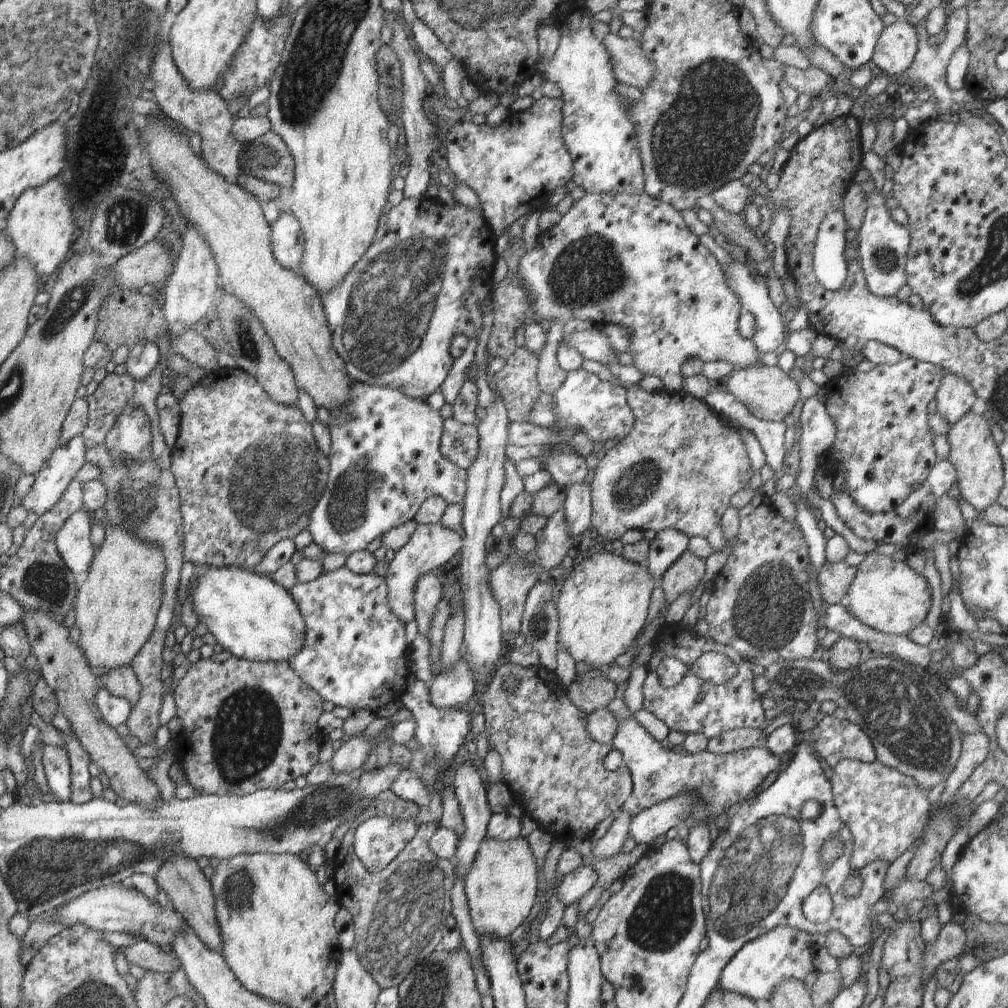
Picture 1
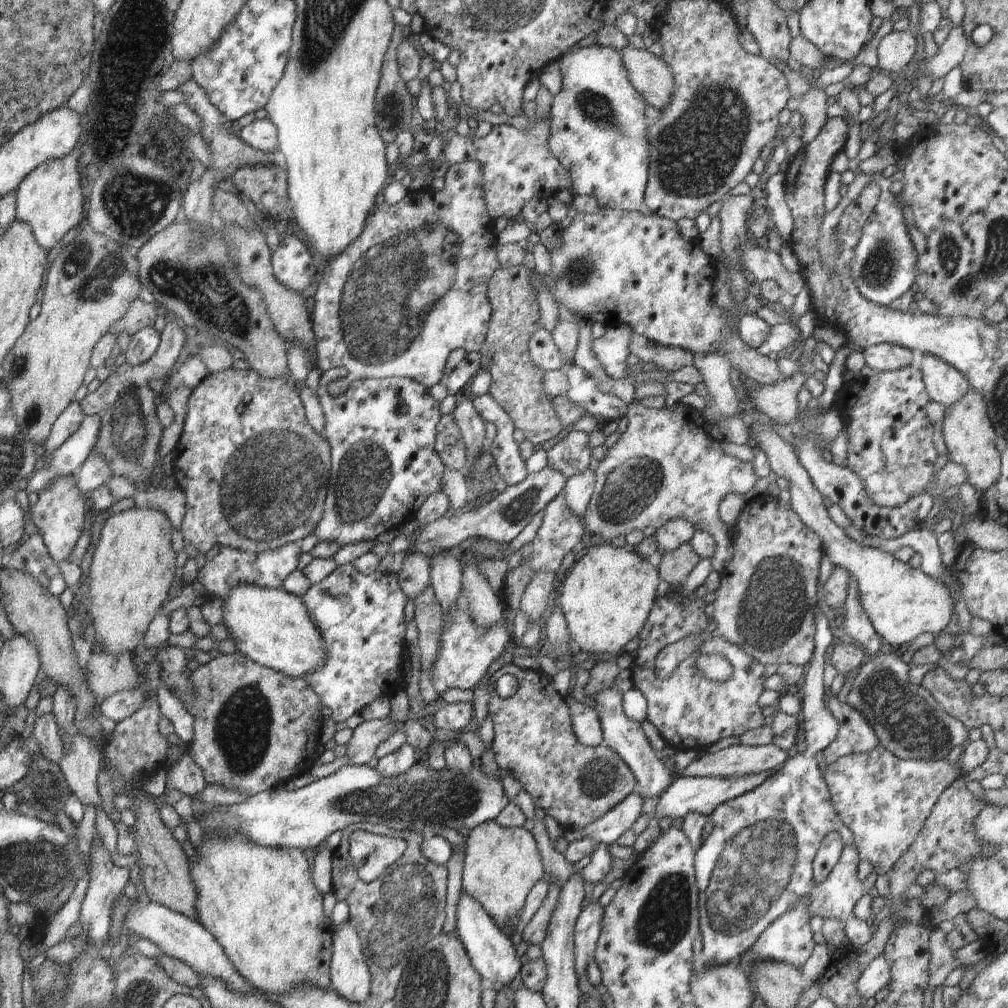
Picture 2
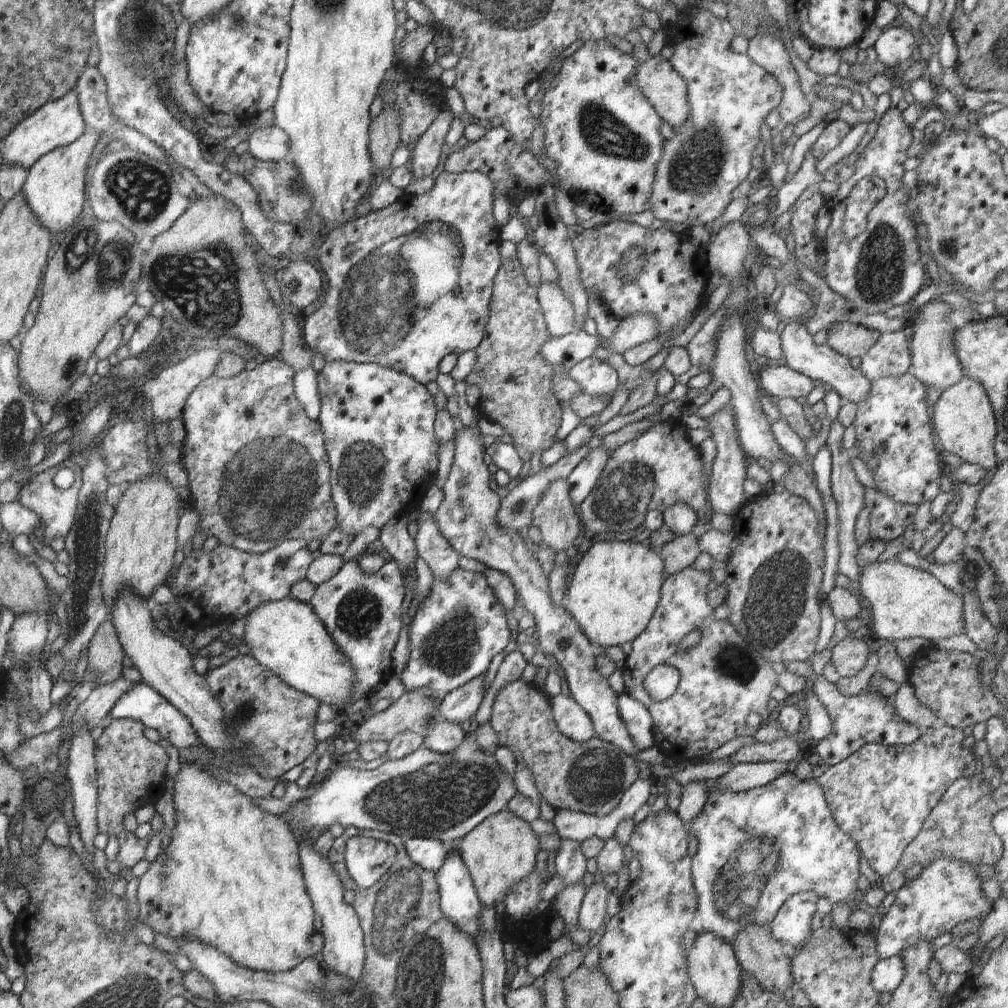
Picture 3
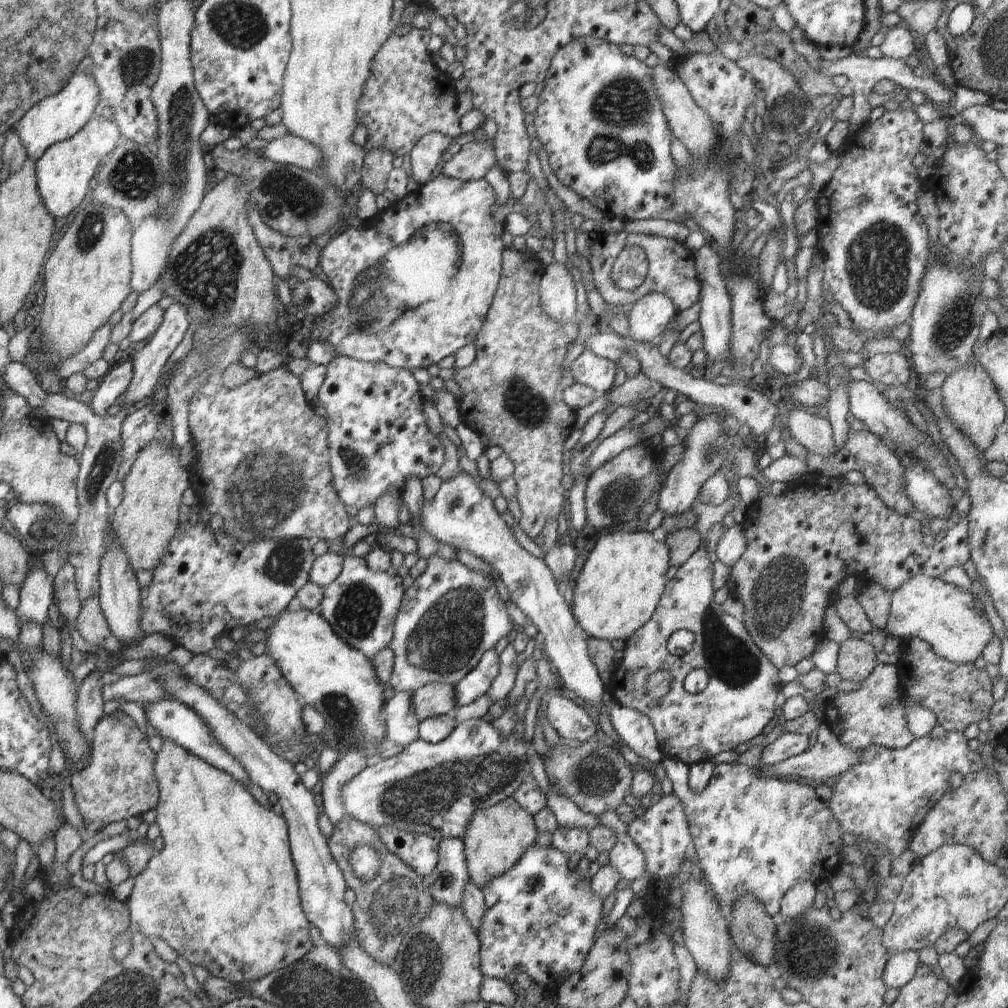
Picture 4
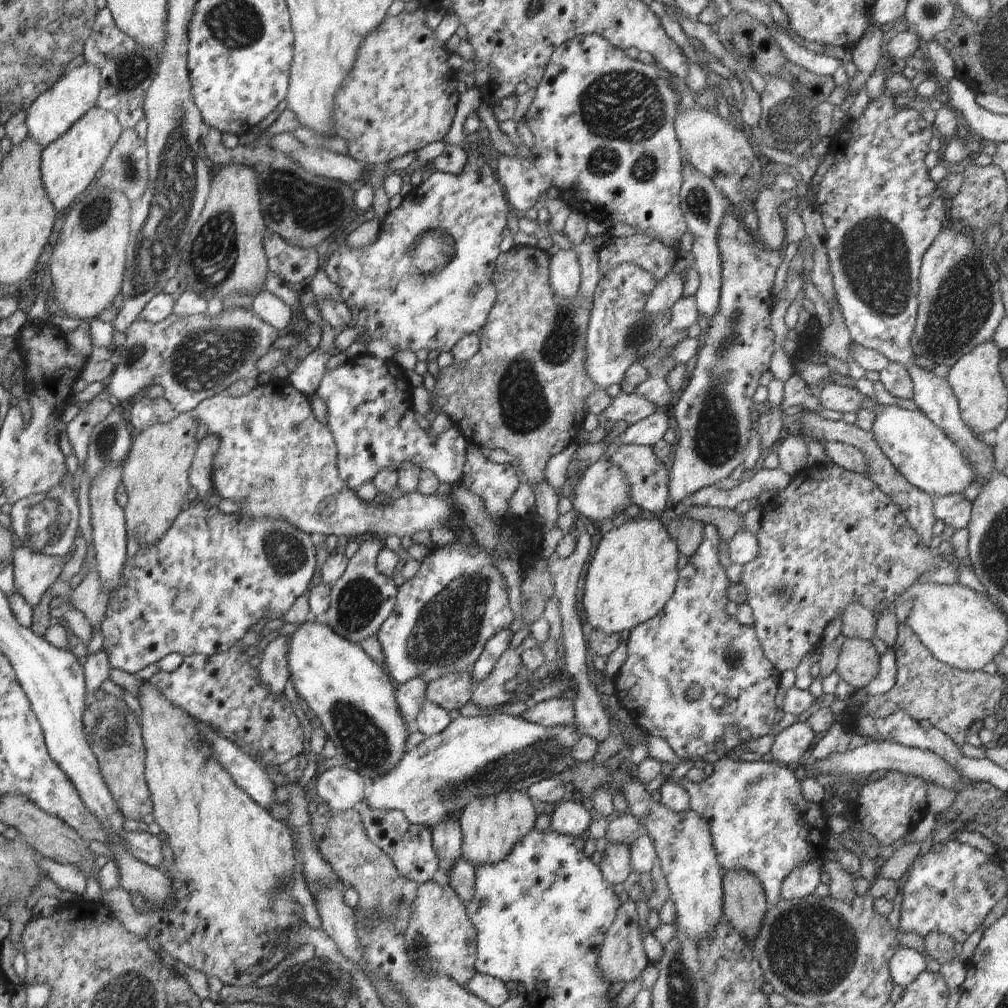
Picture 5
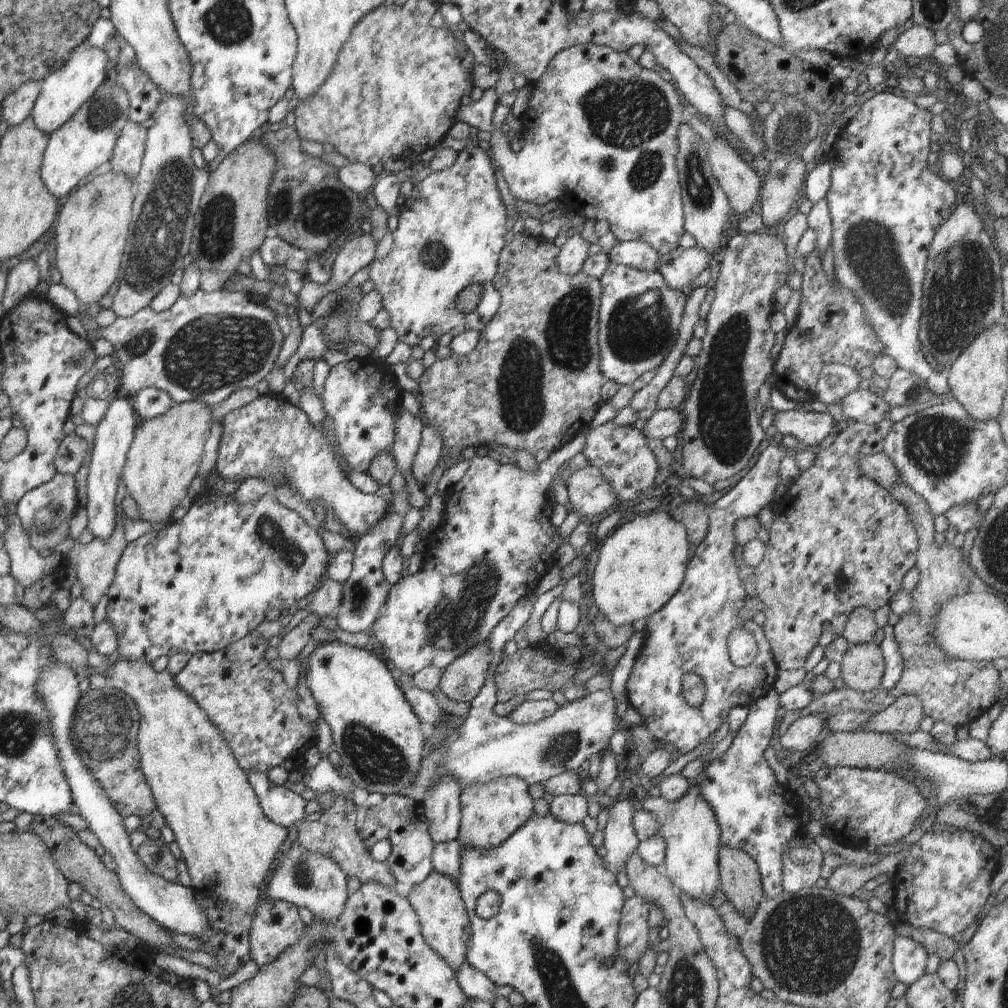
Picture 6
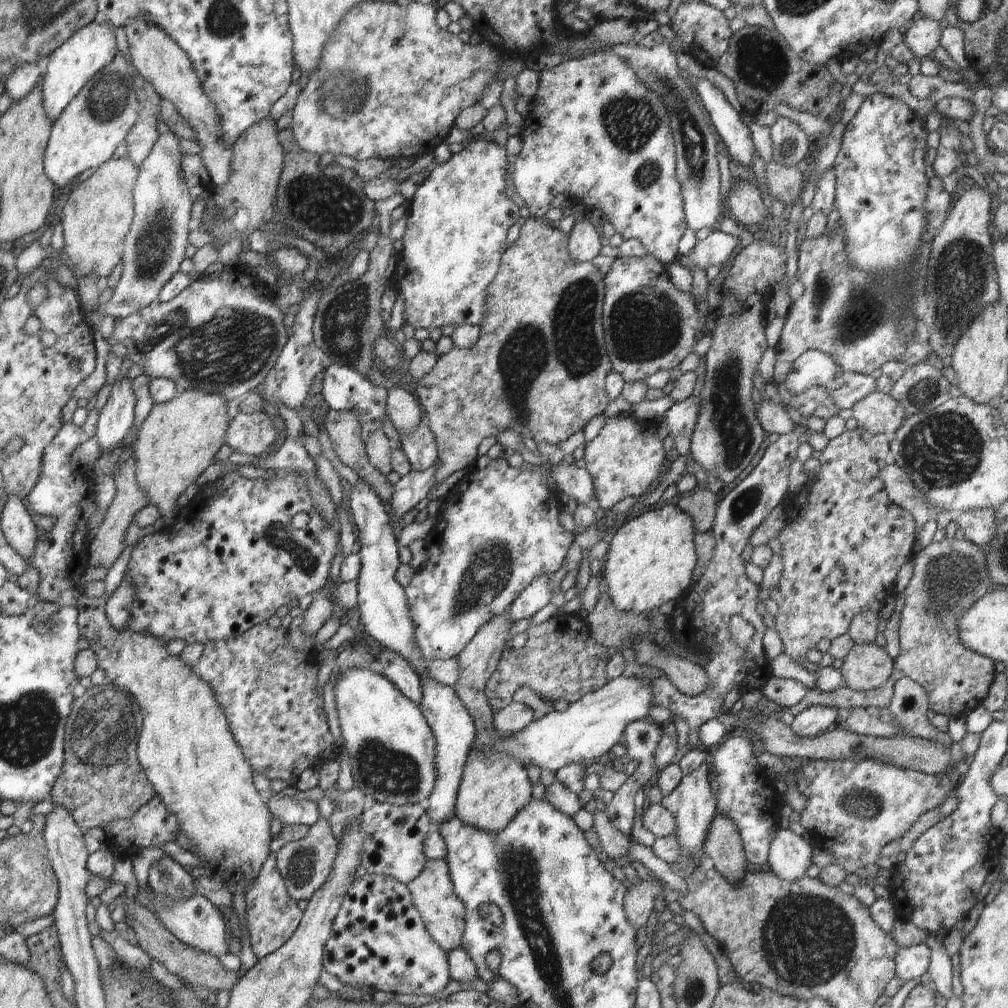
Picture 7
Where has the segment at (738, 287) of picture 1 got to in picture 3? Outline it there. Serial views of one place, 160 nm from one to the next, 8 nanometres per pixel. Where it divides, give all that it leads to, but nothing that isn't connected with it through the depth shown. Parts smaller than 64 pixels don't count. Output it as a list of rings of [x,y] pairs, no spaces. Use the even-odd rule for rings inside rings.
[[[792,322],[792,324],[782,325],[779,330],[782,361],[792,370],[808,376],[812,381],[821,380],[835,392],[838,392],[842,399],[858,405],[862,400],[868,398],[870,381],[868,381],[859,369],[852,368],[850,359],[837,354],[827,344],[818,346],[813,340],[813,336],[806,330],[804,323]]]

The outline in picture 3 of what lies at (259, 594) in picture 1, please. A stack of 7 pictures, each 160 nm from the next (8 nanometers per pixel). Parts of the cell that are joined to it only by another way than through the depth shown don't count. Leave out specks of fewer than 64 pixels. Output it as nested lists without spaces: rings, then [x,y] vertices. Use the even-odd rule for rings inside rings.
[[[289,596],[254,608],[245,619],[243,641],[250,648],[249,655],[259,664],[292,688],[320,700],[336,712],[338,706],[349,706],[354,670],[308,603]]]

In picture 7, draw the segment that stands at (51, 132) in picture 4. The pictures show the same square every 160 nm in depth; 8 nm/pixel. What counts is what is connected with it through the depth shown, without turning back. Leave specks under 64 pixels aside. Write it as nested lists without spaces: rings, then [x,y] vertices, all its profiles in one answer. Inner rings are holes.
[[[102,17],[78,29],[61,47],[53,50],[48,57],[46,73],[42,75],[43,107],[51,122],[60,116],[68,103],[80,89],[117,55],[114,26]]]

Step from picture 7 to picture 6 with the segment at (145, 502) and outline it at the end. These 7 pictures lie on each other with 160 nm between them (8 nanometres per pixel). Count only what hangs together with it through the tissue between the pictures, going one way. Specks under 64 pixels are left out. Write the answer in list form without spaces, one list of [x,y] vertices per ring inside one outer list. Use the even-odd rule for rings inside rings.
[[[124,515],[118,516],[114,530],[107,539],[94,537],[90,543],[85,545],[78,542],[71,543],[65,549],[66,562],[68,566],[76,570],[77,580],[80,580],[82,584],[81,597],[85,598],[93,608],[96,607],[100,598],[107,594],[110,585],[114,582],[118,561],[128,544],[124,539],[123,518]]]

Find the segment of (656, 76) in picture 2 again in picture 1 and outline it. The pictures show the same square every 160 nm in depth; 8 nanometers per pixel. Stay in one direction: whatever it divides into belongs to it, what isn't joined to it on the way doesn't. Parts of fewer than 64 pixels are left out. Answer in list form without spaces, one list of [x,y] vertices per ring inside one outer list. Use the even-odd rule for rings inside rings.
[[[608,33],[602,42],[611,56],[619,83],[636,86],[640,91],[650,86],[655,77],[655,68],[637,41]]]

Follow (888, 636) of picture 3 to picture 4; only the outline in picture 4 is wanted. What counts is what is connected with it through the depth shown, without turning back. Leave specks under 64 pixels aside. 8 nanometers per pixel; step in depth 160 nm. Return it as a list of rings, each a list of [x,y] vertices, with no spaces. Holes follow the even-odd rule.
[[[916,574],[904,580],[890,595],[890,614],[885,633],[896,637],[916,637],[926,641],[940,658],[954,664],[974,664],[986,644],[992,642],[992,628],[987,617],[980,614],[972,594],[960,590],[940,577]]]

